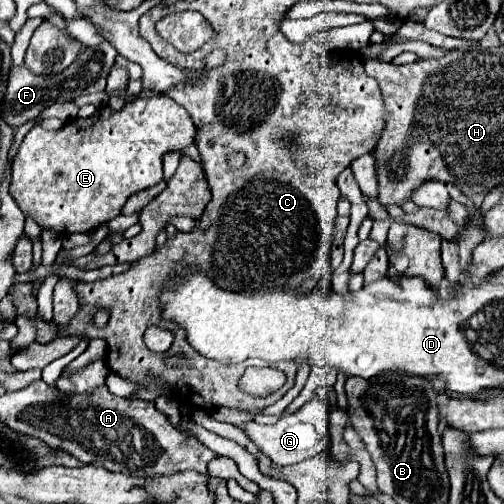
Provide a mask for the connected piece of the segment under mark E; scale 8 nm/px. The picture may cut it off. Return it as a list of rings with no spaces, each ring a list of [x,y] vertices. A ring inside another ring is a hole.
[[[162,95],[136,99],[118,113],[102,107],[92,117],[76,119],[64,125],[60,131],[44,131],[36,123],[24,137],[12,163],[10,195],[26,217],[34,217],[38,225],[50,227],[58,235],[88,233],[98,225],[114,219],[132,193],[160,183],[164,179],[162,155],[168,151],[182,151],[182,147],[190,145],[192,131],[196,129],[192,127],[192,119],[186,109]]]

